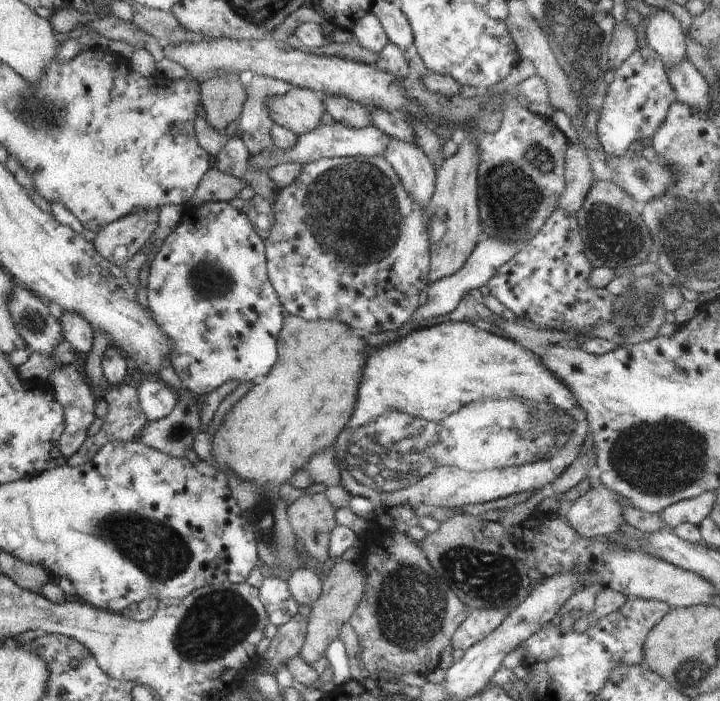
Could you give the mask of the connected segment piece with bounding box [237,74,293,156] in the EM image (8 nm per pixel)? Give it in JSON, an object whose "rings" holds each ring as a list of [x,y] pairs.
{"rings":[[[254,74],[246,87],[247,99],[238,118],[238,135],[251,156],[272,150],[273,142],[270,128],[274,126],[268,114],[268,102],[274,96],[282,96],[292,84]]]}

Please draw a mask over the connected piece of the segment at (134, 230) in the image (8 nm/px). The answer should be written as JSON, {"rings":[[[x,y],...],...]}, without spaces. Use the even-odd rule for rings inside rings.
{"rings":[[[138,210],[107,224],[92,242],[96,252],[123,266],[152,237],[158,228],[158,214],[158,210]]]}

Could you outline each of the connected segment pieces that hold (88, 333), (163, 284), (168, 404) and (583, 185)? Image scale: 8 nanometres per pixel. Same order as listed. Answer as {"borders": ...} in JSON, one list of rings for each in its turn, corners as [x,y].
{"borders":[[[[63,312],[60,322],[62,336],[83,358],[90,352],[93,345],[94,335],[90,324],[84,320],[84,316],[74,314],[74,312]]],[[[210,200],[210,202],[200,204],[200,206],[192,206],[189,212],[183,213],[180,217],[181,219],[176,228],[163,240],[154,260],[150,262],[147,299],[150,312],[152,312],[151,315],[156,320],[156,324],[170,338],[172,352],[170,352],[169,360],[172,368],[176,371],[178,378],[182,380],[184,388],[201,400],[228,380],[234,379],[248,382],[254,378],[266,377],[266,374],[270,372],[270,369],[277,361],[278,334],[280,334],[284,326],[283,306],[280,304],[279,296],[268,278],[264,241],[254,231],[252,224],[248,221],[248,217],[241,210],[232,207],[229,202]]],[[[158,377],[147,378],[138,388],[138,404],[150,421],[168,416],[176,408],[178,400],[179,393]]],[[[573,142],[568,143],[565,152],[564,176],[566,190],[558,200],[558,208],[562,208],[568,214],[575,214],[594,184],[594,174],[590,168],[586,148],[579,148]]]]}

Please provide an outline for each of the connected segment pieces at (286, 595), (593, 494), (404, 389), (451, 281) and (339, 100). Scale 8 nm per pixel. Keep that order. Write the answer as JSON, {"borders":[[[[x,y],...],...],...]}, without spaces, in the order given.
{"borders":[[[[263,577],[259,588],[259,599],[265,606],[269,622],[276,626],[286,624],[295,614],[298,614],[299,604],[292,598],[288,583],[281,577]]],[[[604,485],[592,487],[566,514],[568,526],[586,538],[611,539],[625,522],[618,494]]],[[[456,321],[415,330],[378,348],[380,350],[372,352],[372,356],[368,358],[364,366],[364,376],[358,388],[358,400],[356,400],[352,418],[342,429],[333,445],[334,458],[340,470],[340,485],[352,496],[364,496],[373,507],[381,505],[389,511],[401,504],[414,507],[417,504],[428,504],[448,509],[458,508],[464,504],[490,502],[490,500],[504,498],[510,494],[520,494],[520,492],[534,492],[546,483],[554,482],[581,453],[585,438],[590,433],[586,412],[576,402],[566,385],[544,368],[540,357],[522,348],[518,342],[502,338],[490,331],[484,331],[470,322]]],[[[484,232],[481,233],[478,236],[473,253],[468,256],[468,260],[466,260],[464,266],[458,272],[428,285],[428,302],[417,307],[410,321],[412,320],[414,322],[416,320],[418,322],[418,320],[428,320],[428,318],[436,318],[436,316],[450,314],[458,306],[460,299],[466,292],[469,292],[472,288],[485,286],[502,264],[506,264],[506,262],[512,260],[512,256],[518,252],[526,240],[528,239],[524,241],[520,240],[520,242],[502,242],[497,238],[489,237]]],[[[326,94],[322,104],[335,122],[348,126],[348,128],[364,128],[370,125],[370,112],[354,100],[348,100],[344,96]]]]}

